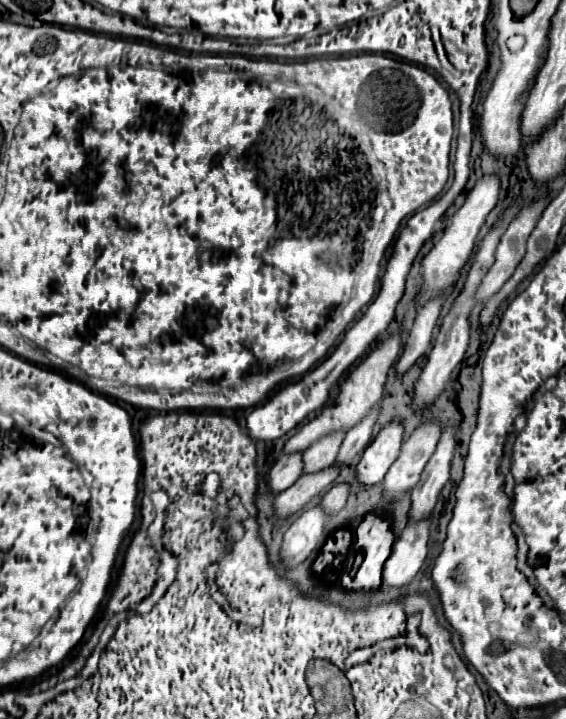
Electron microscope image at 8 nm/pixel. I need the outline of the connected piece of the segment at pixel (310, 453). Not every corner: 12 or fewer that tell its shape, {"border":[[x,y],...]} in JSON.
{"border":[[344,432],[324,436],[302,454],[302,474],[334,462]]}

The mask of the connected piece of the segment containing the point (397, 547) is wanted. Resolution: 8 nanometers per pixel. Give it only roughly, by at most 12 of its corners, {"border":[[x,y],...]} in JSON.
{"border":[[430,520],[404,528],[382,584],[402,588],[426,560]]}

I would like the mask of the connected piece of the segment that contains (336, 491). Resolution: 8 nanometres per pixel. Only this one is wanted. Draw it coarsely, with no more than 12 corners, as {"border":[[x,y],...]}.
{"border":[[336,484],[320,504],[334,516],[344,508],[348,484]]}

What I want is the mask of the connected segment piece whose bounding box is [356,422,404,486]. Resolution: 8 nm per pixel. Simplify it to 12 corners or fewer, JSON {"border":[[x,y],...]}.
{"border":[[388,424],[364,450],[356,482],[380,484],[402,446],[404,428]]}

